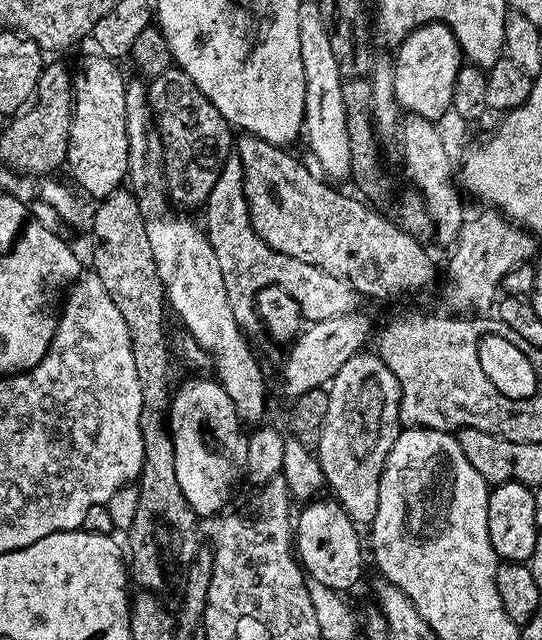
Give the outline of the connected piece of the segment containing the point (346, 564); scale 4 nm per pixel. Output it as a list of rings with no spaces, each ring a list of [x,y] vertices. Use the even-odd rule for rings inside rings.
[[[316,498],[313,499],[311,502],[305,503],[303,505],[304,508],[301,510],[300,512],[300,517],[295,517],[294,520],[294,552],[295,555],[298,557],[305,573],[307,573],[307,575],[309,577],[311,577],[311,579],[313,580],[317,580],[318,582],[322,582],[322,586],[326,586],[327,588],[333,588],[336,592],[339,592],[341,594],[347,593],[347,588],[352,588],[355,586],[356,583],[359,582],[360,580],[360,571],[363,570],[364,568],[364,556],[365,556],[365,560],[366,560],[366,552],[364,549],[364,552],[362,549],[360,549],[360,536],[358,533],[358,528],[357,525],[352,523],[352,519],[349,518],[345,512],[344,512],[344,507],[342,507],[341,504],[337,504],[335,499],[332,498],[327,498],[328,500],[324,500],[325,498]]]

